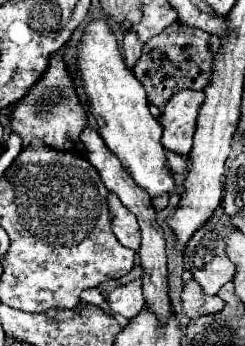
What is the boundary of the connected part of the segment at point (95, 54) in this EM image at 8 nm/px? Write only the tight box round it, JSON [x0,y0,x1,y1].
[77,20,175,198]

